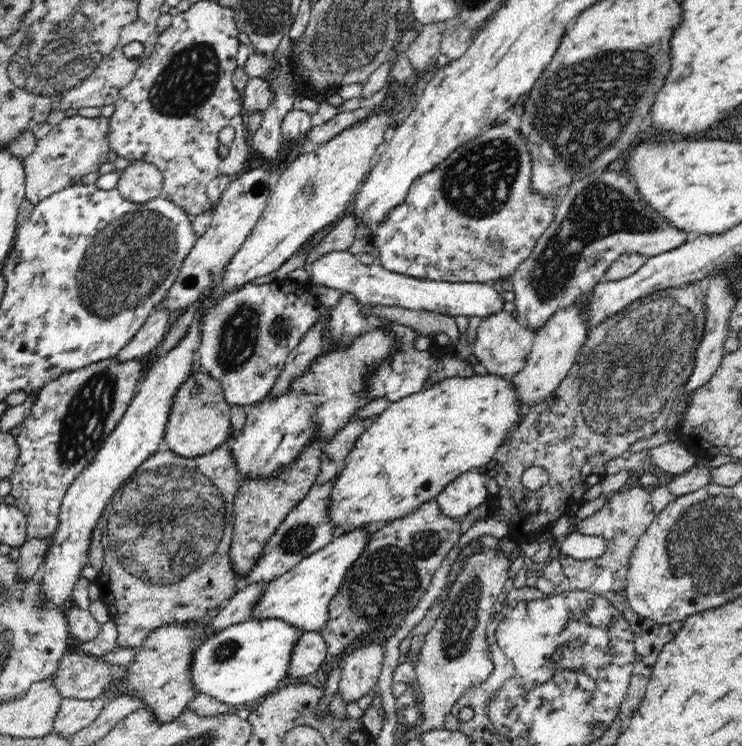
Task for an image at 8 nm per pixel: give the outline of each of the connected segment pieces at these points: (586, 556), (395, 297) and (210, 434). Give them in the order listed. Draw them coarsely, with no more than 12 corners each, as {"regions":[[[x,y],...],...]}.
{"regions":[[[574,529],[563,537],[560,556],[580,561],[600,558],[605,538]],[[348,251],[306,268],[314,290],[360,303],[490,316],[505,300],[492,284],[417,279],[363,264]],[[193,366],[173,396],[163,440],[200,457],[230,438],[220,381]]]}

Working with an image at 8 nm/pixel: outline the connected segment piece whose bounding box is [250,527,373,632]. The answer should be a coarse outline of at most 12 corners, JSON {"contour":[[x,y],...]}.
{"contour":[[373,529],[342,533],[271,580],[254,620],[327,625],[328,603]]}

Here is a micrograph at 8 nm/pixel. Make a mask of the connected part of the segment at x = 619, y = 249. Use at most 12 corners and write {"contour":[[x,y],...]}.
{"contour":[[607,170],[569,186],[510,277],[544,326],[618,257],[692,238]]}

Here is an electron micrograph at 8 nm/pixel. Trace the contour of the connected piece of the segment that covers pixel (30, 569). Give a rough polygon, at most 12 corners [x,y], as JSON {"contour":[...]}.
{"contour":[[51,536],[28,538],[20,550],[17,578],[43,570]]}

